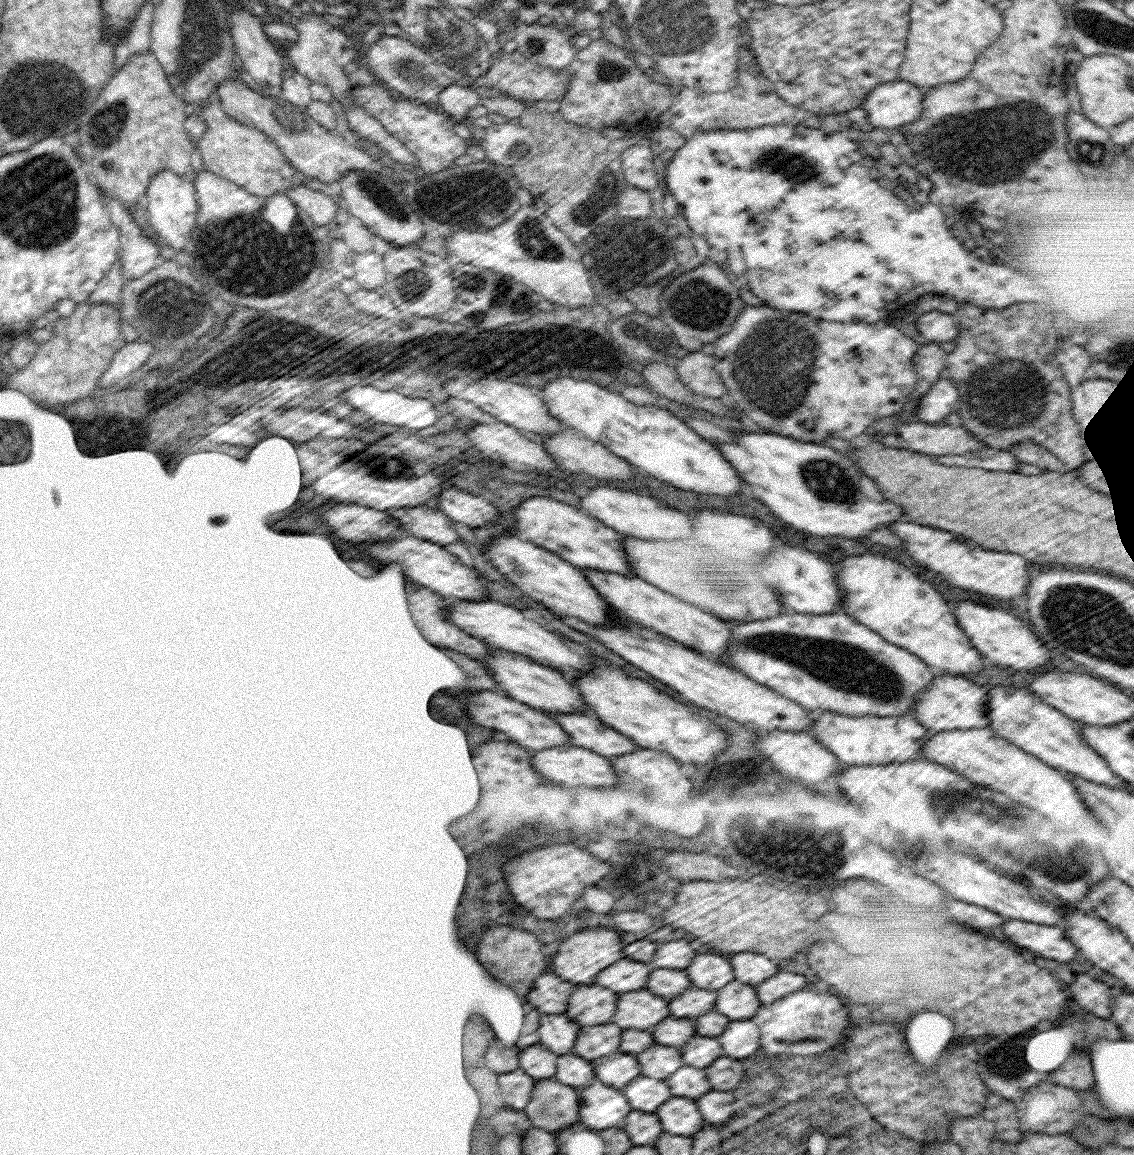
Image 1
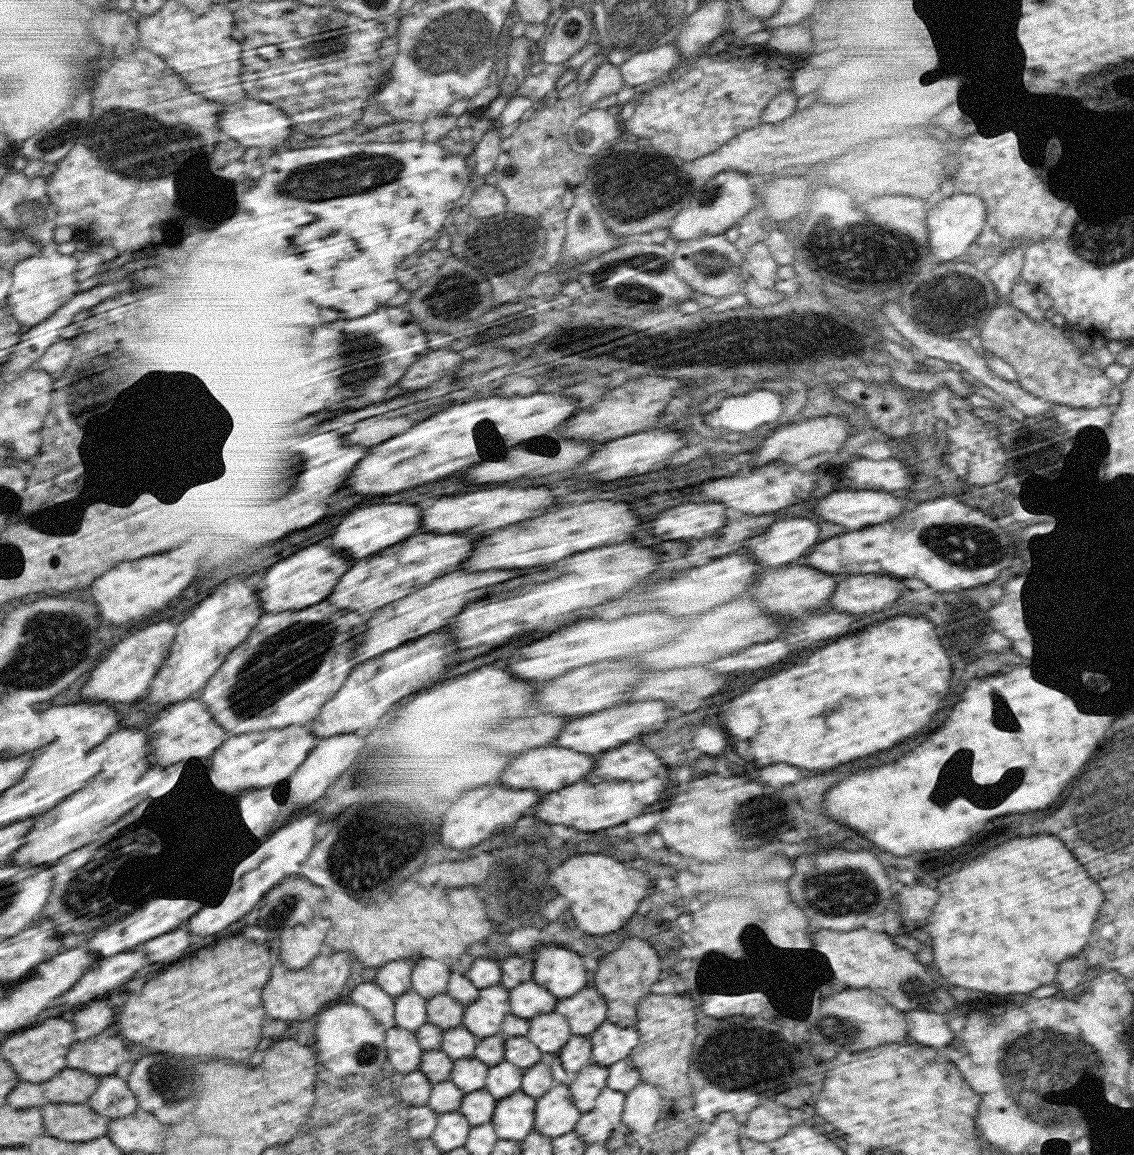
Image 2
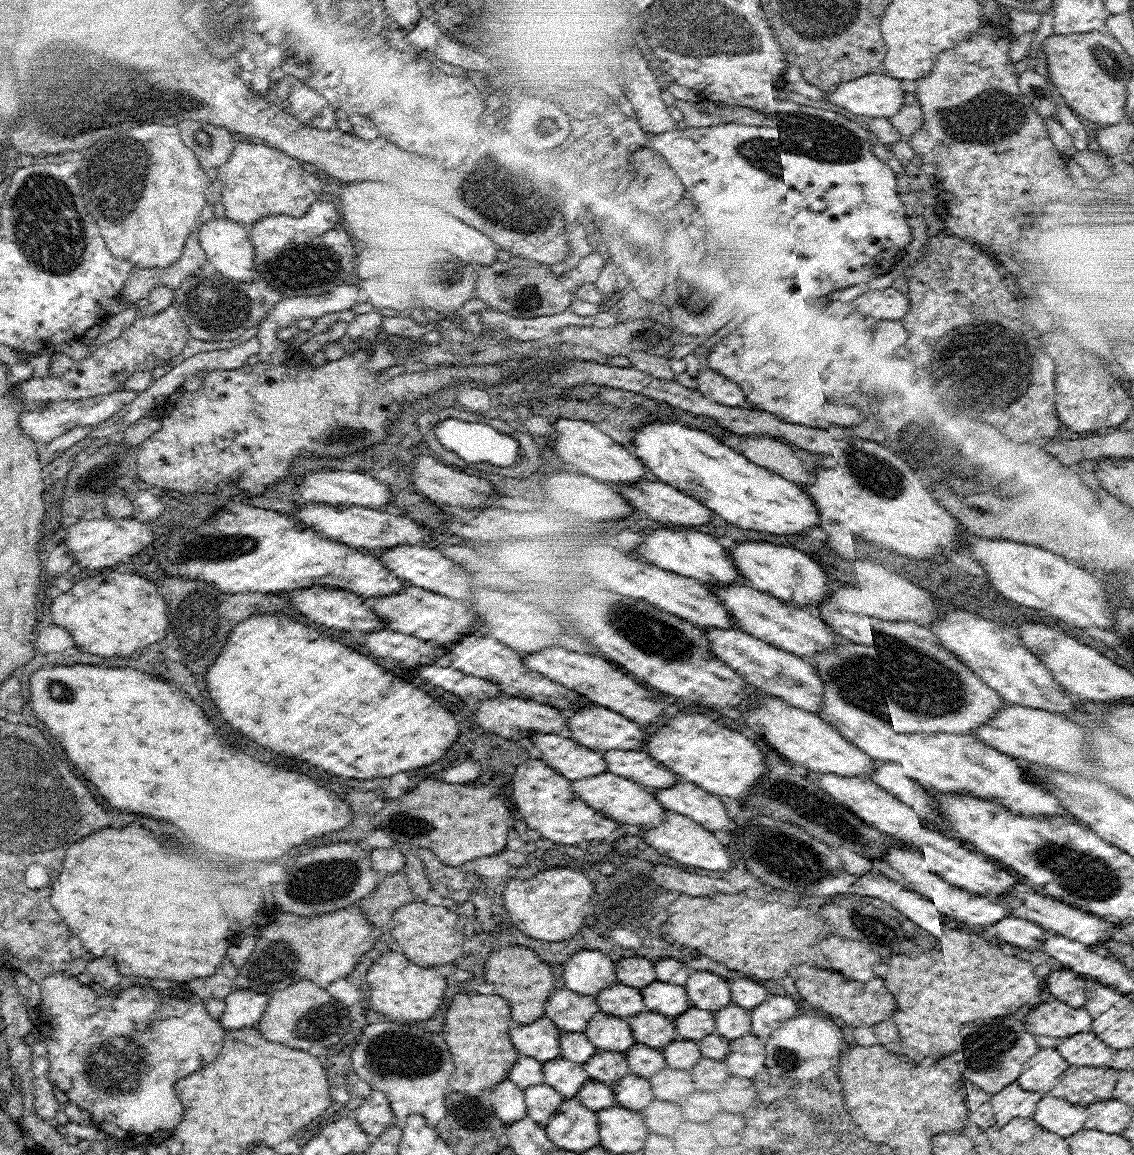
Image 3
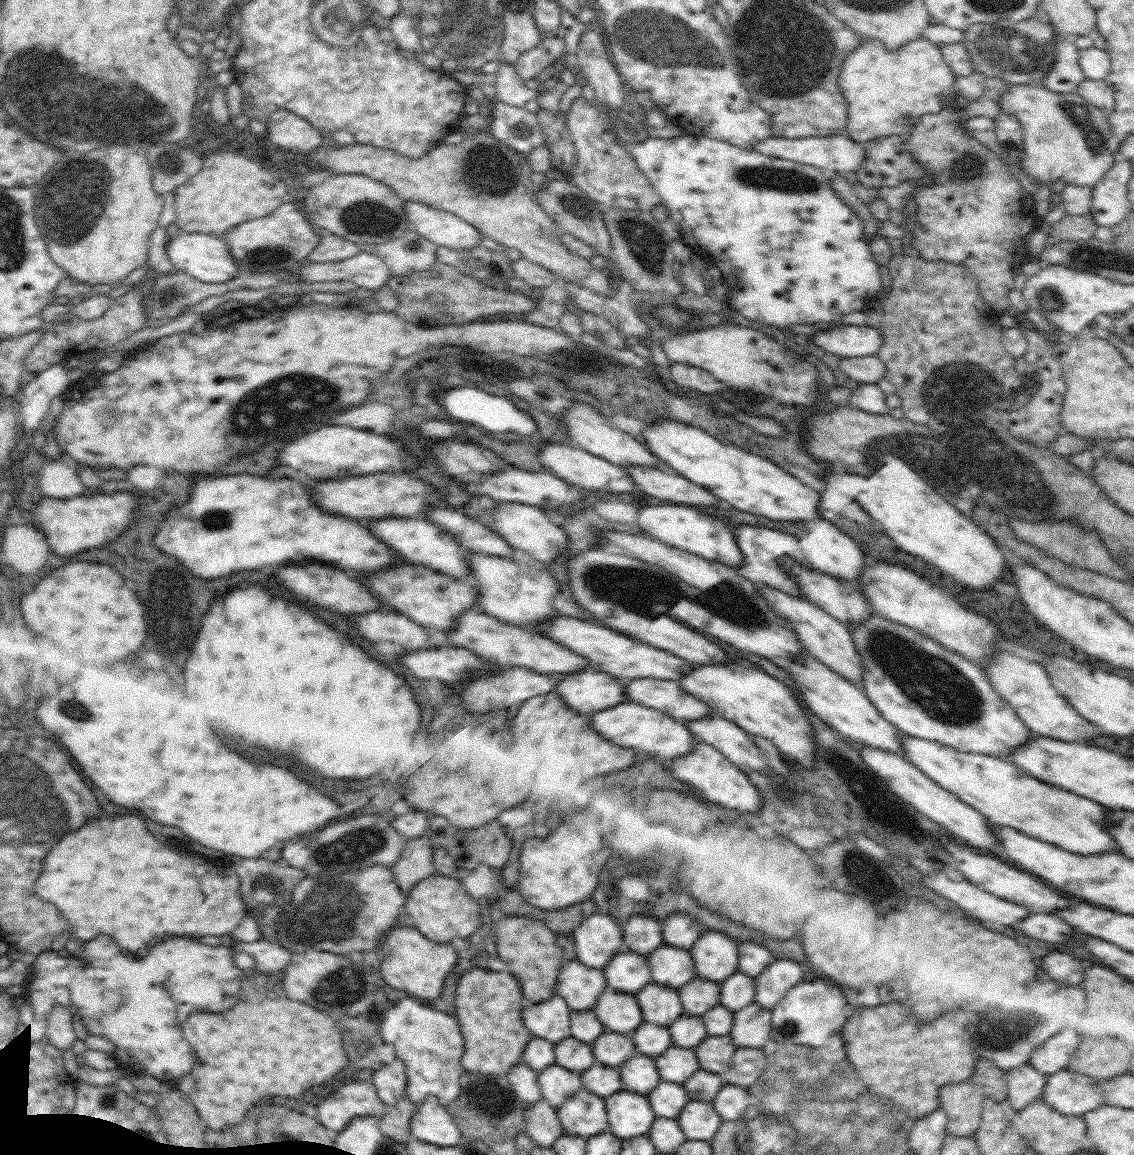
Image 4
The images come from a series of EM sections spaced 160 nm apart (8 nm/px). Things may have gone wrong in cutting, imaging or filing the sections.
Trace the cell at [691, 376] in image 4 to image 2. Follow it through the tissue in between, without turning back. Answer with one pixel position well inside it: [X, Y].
[438, 364]

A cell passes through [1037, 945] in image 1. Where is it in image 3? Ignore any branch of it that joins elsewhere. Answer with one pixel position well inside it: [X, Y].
[1079, 957]

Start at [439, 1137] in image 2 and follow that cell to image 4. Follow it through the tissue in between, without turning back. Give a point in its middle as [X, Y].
[699, 1120]

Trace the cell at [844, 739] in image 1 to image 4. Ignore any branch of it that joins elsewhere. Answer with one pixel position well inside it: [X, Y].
[1006, 795]

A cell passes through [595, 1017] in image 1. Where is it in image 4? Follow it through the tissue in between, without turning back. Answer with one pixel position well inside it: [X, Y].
[620, 1013]

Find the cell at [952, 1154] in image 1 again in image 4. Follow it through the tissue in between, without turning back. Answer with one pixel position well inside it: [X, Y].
[927, 1136]

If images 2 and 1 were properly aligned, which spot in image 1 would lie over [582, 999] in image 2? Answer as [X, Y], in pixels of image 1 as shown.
[550, 976]

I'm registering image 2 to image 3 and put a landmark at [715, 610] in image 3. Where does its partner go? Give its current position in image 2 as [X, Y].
[416, 576]

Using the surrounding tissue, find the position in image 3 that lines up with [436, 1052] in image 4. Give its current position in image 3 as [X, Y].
[414, 1072]

